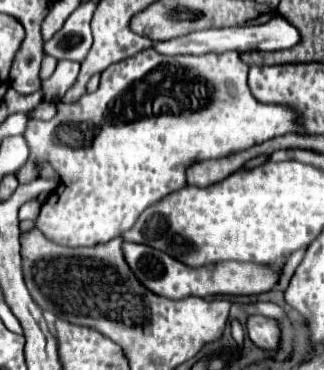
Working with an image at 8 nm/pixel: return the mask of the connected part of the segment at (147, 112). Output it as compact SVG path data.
M145 50L139 52L131 58L125 58L117 64L111 64L103 74L101 74L101 82L99 88L93 94L85 94L81 96L77 102L73 104L61 104L61 112L49 120L29 120L29 128L25 132L25 140L29 144L31 150L31 158L29 164L25 164L25 168L17 174L19 184L25 184L27 180L33 180L39 176L39 166L41 162L49 160L49 164L53 166L55 172L61 174L61 184L57 186L55 192L51 192L49 202L45 202L41 206L41 214L37 218L37 228L49 236L49 240L57 242L57 244L65 244L65 246L95 246L95 244L105 244L111 238L121 236L123 232L131 230L137 222L137 218L143 214L143 210L147 210L149 206L157 204L159 200L163 200L165 196L181 190L187 186L187 168L203 162L203 160L217 160L217 158L225 158L243 150L249 150L257 144L263 144L271 138L277 136L285 136L285 134L299 134L299 136L307 136L307 130L301 124L301 114L297 114L293 108L289 108L287 104L263 104L259 102L249 86L247 86L247 64L241 60L241 56L237 52L223 52L223 54L201 54L201 56L163 56L155 50Z

